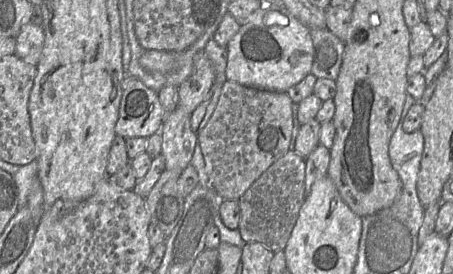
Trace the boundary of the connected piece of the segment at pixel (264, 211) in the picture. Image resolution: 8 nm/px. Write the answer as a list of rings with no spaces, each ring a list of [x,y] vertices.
[[[288,151],[276,160],[238,199],[241,219],[238,230],[246,243],[260,243],[271,251],[284,251],[292,229],[305,200],[305,159],[298,153]]]

